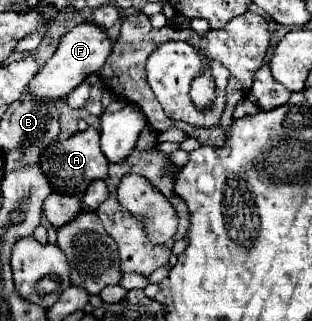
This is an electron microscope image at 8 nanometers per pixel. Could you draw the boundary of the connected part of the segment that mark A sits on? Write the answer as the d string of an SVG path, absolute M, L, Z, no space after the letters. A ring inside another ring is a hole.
M86 128L84 132L76 132L66 140L52 142L42 152L38 166L42 168L42 172L48 178L54 192L66 194L66 196L78 196L78 198L84 196L84 192L92 180L96 180L96 178L104 180L108 176L108 160L100 148L100 134L96 128Z

